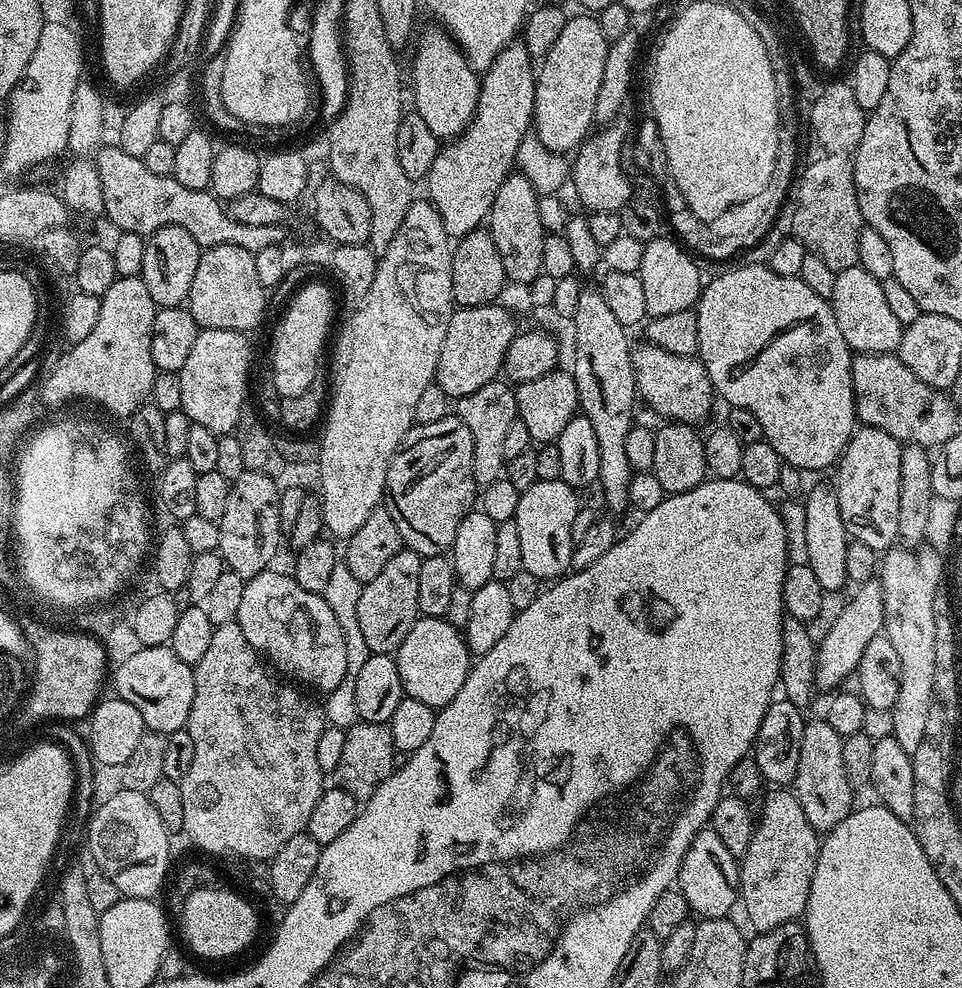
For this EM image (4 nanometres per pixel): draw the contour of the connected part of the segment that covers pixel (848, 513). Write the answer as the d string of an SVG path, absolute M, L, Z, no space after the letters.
M860 426L852 433L835 469L834 487L838 494L838 506L842 506L842 522L849 537L866 542L866 546L877 550L893 547L902 532L900 487L904 460L900 456L901 447L901 441L886 434L886 430Z

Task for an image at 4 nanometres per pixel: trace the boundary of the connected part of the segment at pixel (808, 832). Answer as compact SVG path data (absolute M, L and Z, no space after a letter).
M772 790L772 793L764 800L764 805L758 808L758 819L755 821L755 828L753 830L753 836L750 838L749 846L743 854L740 860L740 900L742 901L742 908L744 904L744 912L748 915L750 923L756 927L757 933L769 932L774 930L778 926L783 924L791 924L799 921L803 917L806 910L806 904L810 898L810 884L814 882L814 870L818 866L818 854L820 853L820 841L821 837L818 835L816 829L810 826L810 822L806 818L805 812L802 811L802 806L798 802L795 791L792 790Z

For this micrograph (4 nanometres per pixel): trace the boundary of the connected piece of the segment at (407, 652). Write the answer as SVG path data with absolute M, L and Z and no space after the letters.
M421 616L414 622L410 634L406 634L404 644L398 646L394 653L394 659L405 693L437 710L446 707L454 694L462 690L462 682L466 682L470 667L468 644L461 629L454 628L449 620L434 616Z

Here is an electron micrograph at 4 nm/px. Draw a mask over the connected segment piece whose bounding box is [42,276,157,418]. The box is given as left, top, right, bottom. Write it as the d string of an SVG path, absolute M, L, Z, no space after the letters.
M121 276L115 282L114 286L110 286L110 290L106 290L106 294L100 297L100 309L98 310L98 322L94 325L94 330L90 330L90 334L86 334L86 338L82 338L82 342L71 345L67 350L68 353L61 358L59 364L52 368L52 373L48 376L48 381L44 384L42 391L43 399L47 401L57 401L60 405L67 405L67 400L93 400L96 404L101 404L106 411L112 416L120 416L127 418L139 404L145 403L152 395L152 387L154 386L154 378L156 377L156 367L154 366L154 358L150 354L150 336L154 330L154 314L156 313L156 303L154 298L150 298L150 290L146 290L146 282L140 276Z

